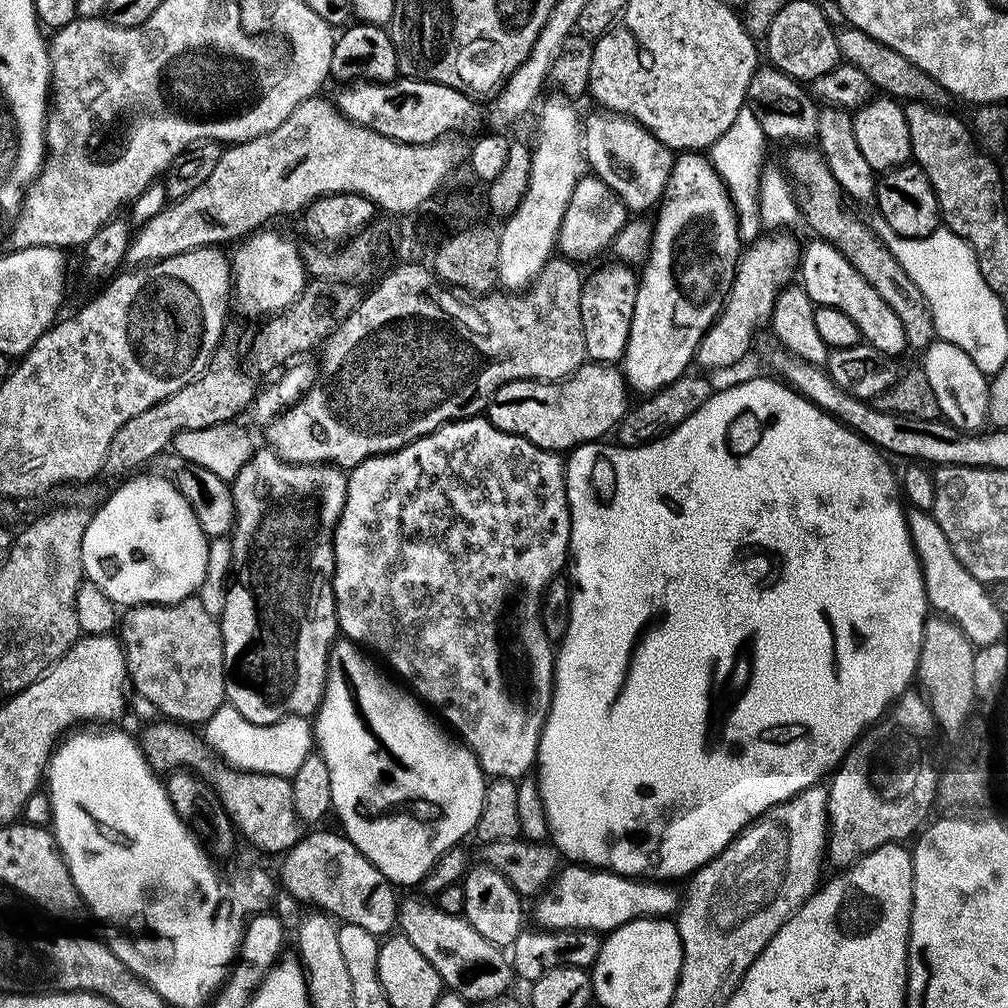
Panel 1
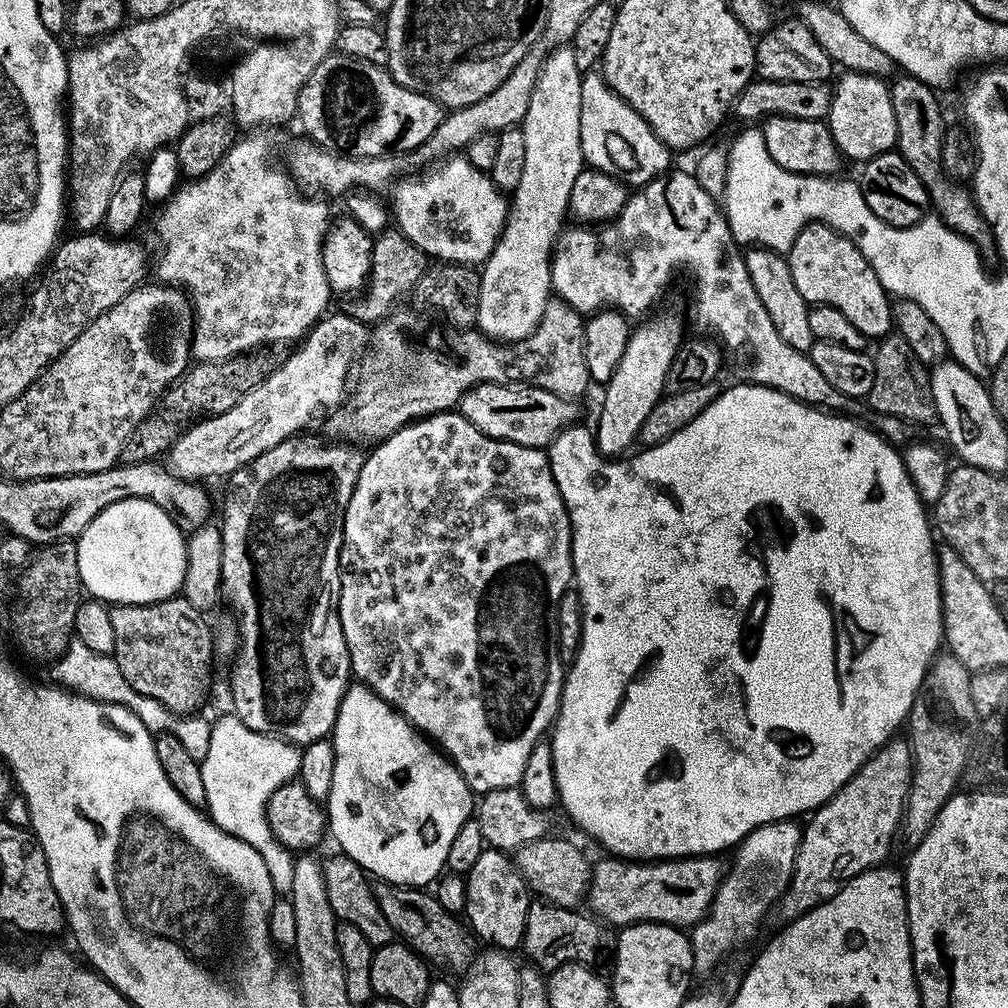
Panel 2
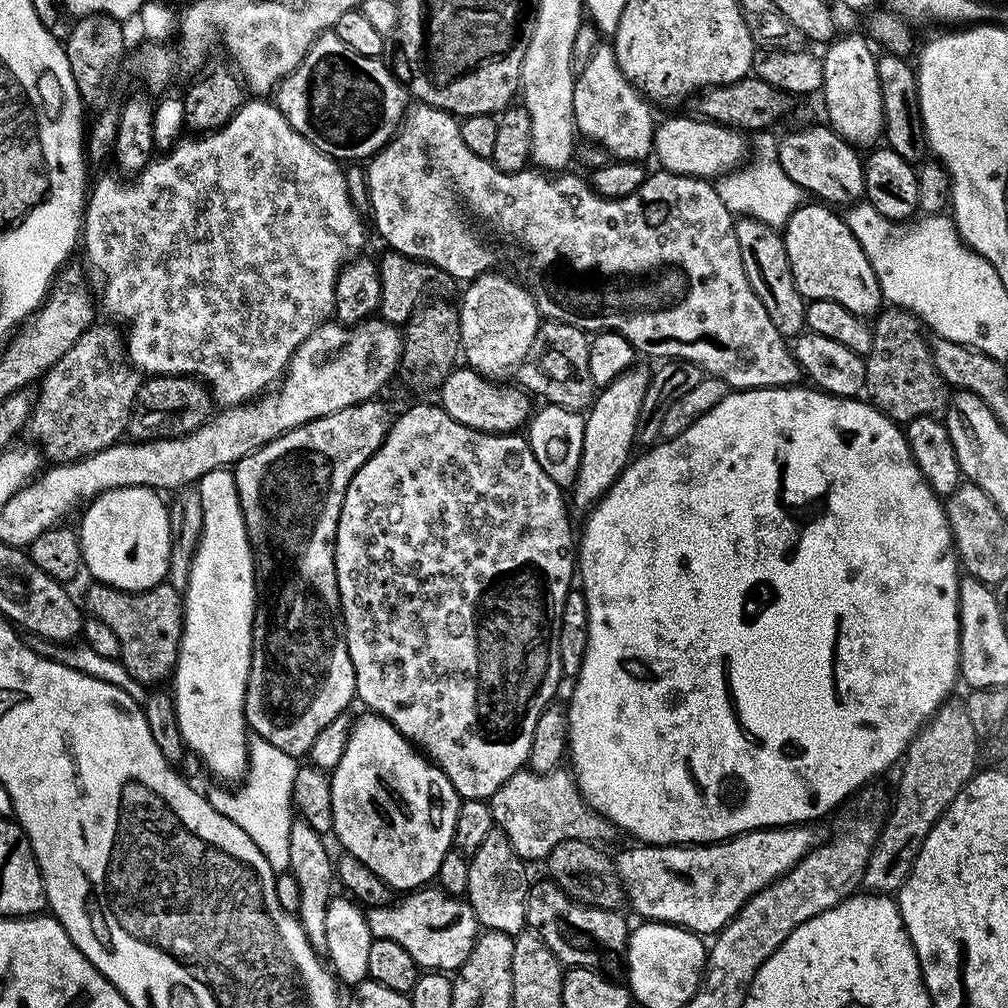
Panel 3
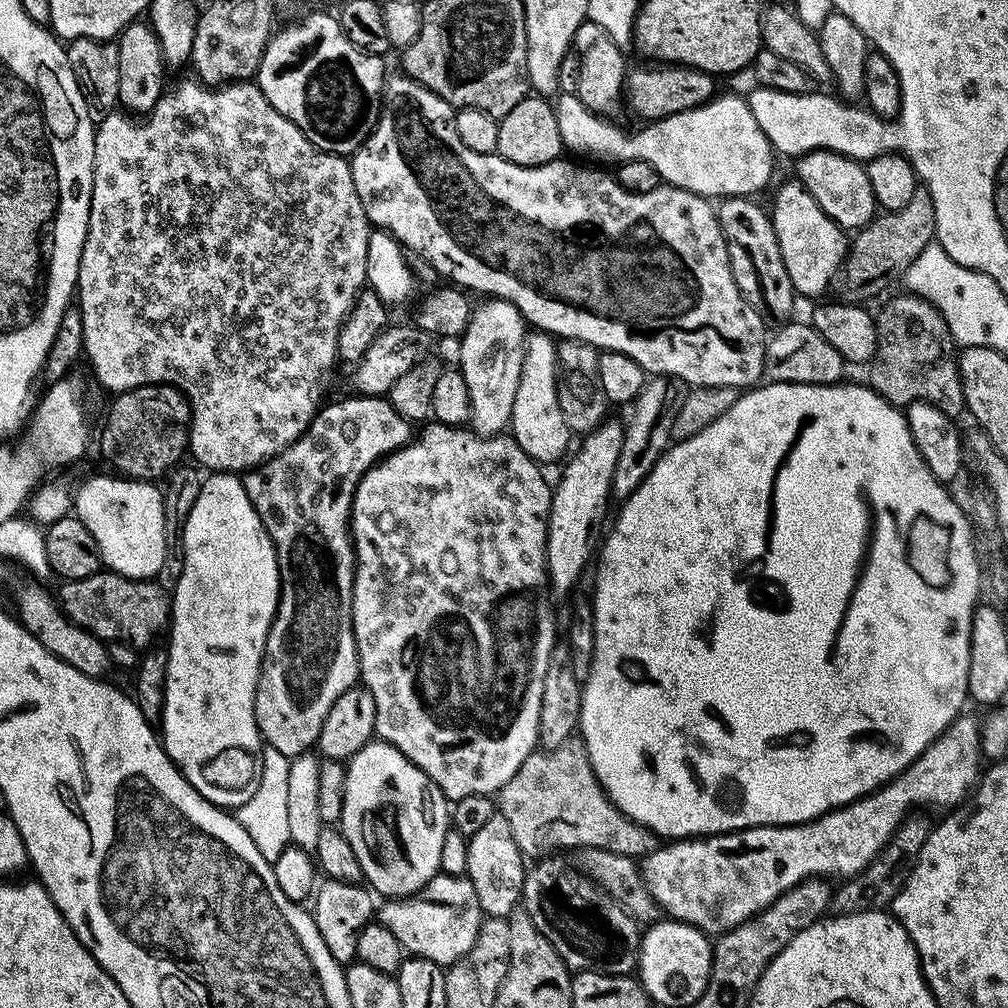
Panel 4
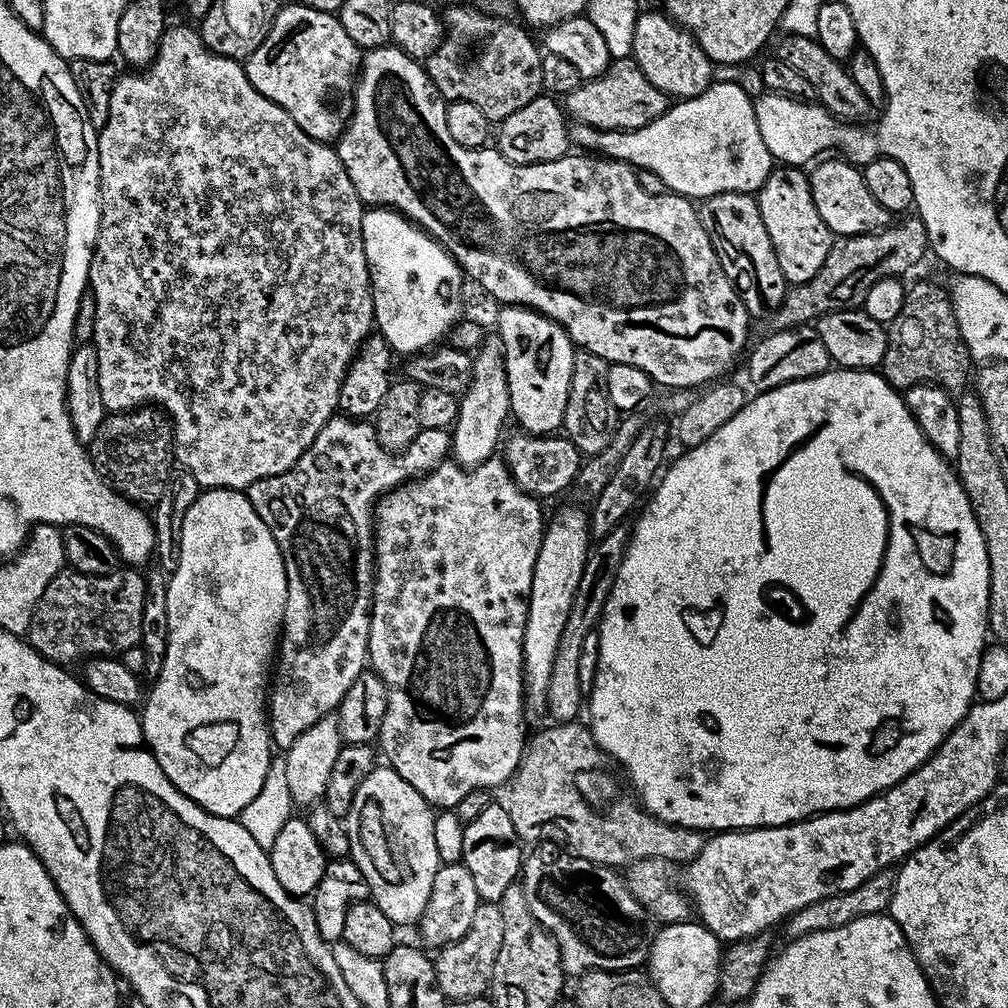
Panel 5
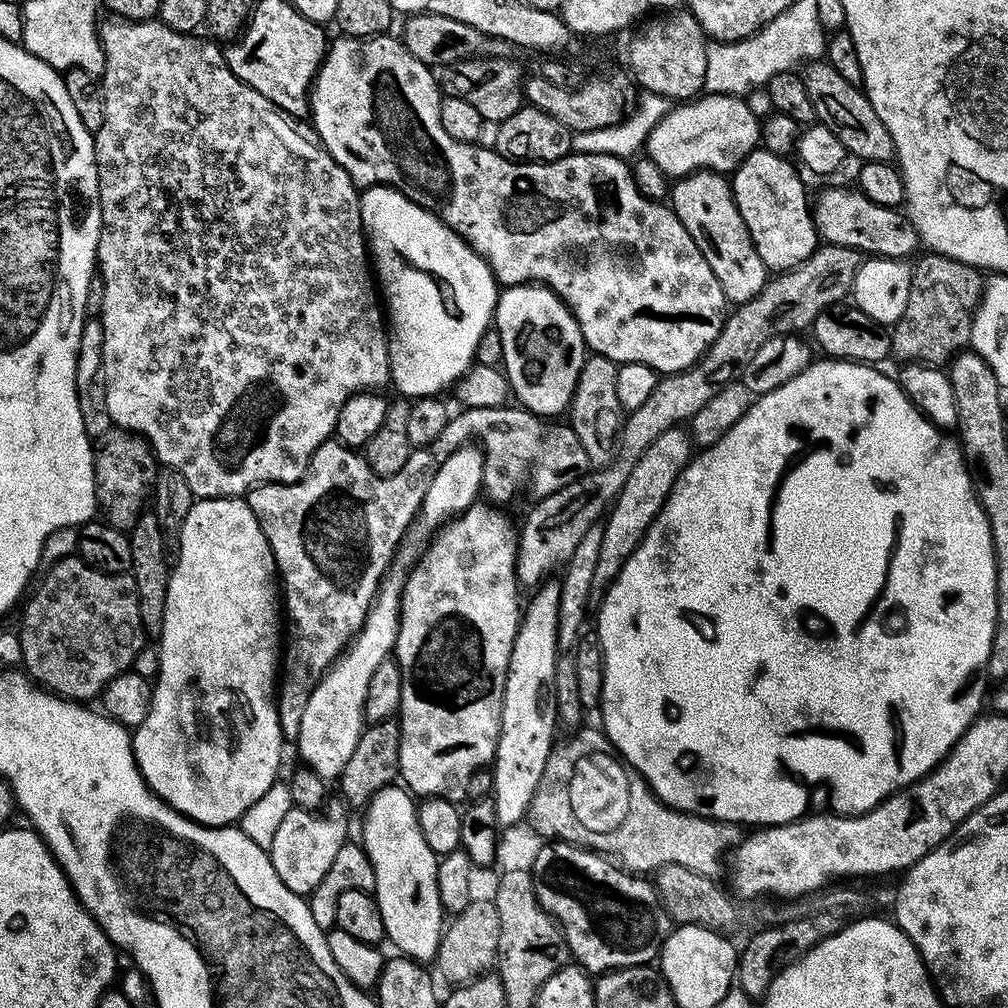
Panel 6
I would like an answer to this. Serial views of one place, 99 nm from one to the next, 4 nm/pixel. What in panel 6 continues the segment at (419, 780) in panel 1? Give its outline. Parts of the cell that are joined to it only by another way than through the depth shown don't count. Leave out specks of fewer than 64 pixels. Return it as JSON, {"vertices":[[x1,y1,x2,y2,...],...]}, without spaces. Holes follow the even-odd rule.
{"vertices":[[389,786,378,790,362,812,362,847,374,866,374,895,378,910,382,910,382,922,386,922,386,937,390,944,392,940,395,951,409,960,432,962,446,927,446,913,438,894,438,857,430,846,426,846,422,826,418,826,417,807,413,793,403,787]]}

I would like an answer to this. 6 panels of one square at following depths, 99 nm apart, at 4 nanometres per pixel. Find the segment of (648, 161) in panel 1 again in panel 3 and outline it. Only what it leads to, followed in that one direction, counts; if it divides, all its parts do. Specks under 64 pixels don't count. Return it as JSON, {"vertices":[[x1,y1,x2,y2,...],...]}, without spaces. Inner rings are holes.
{"vertices":[[600,42,590,55,585,70,576,78,574,118,577,133,601,146,609,157,644,162,647,156,653,155,653,140,657,130,657,125,652,122,651,110,649,101,640,95,626,74,622,74,611,43]]}

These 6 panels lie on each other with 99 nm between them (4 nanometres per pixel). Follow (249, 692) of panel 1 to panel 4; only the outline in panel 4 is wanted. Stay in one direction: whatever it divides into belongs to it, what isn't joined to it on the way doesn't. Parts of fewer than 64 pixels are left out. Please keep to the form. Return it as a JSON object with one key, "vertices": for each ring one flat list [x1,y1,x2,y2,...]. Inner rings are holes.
{"vertices":[[352,394,349,400,336,400,333,404,325,403,310,422,307,430,289,448,282,449,277,456,272,456,264,461,263,464,243,473,242,479,246,486,246,494,258,514,258,518,262,518,265,530,270,534,272,545,278,558,278,566,280,567,280,601,276,607,276,618,272,620,268,637,264,643,264,657,260,663,260,677,258,678,256,697,254,698,256,725,260,731,261,741,267,747,278,750,278,754,295,758,305,755,309,750,315,749,320,739,322,722,326,722,326,714,330,714,330,706,334,706,334,701,342,694,346,694,346,690,350,690,357,683,360,674,360,663,358,662,358,650,356,649,354,626,352,625,352,583,356,573,356,551,352,548,352,534,350,531,352,499,361,478,375,464,379,464,385,456,389,456,391,452,397,452,399,448,403,448,409,440,413,439,413,436,413,425,409,421,404,420,386,398]]}

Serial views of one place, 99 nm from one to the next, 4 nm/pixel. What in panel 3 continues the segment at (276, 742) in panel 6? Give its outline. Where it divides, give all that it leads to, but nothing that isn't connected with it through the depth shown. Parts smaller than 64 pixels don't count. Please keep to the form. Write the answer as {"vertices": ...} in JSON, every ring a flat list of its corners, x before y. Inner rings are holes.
{"vertices":[[225,466,210,470,198,481,198,487,204,511,203,534,197,544,188,587,182,592,185,631,174,673,178,730,184,739,185,749,196,753,197,758,220,779,217,781,239,781,248,771,250,729,244,719,244,699,252,665,252,627,258,603,256,560,252,557,252,544,248,540,233,469]]}

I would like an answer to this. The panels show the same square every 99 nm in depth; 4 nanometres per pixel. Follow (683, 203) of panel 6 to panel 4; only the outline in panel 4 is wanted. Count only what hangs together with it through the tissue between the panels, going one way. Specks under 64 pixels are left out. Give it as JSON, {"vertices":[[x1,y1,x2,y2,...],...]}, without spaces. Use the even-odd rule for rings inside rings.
{"vertices":[[730,196,719,205,720,229,728,247,732,277,746,302,768,326,783,326,793,319,792,307,798,294,786,274,786,262,782,262,782,250,778,250,778,238,774,234,771,215,747,196]]}

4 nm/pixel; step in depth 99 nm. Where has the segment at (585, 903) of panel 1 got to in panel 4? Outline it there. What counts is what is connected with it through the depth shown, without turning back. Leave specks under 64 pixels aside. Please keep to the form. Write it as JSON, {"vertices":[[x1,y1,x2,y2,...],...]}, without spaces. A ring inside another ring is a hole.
{"vertices":[[968,715,957,716,956,721,899,776,852,804,825,812,817,820,807,820,804,824,742,828,738,832,725,832,719,836,680,838,665,843,668,844,665,848,664,845,657,846,650,855,643,857,640,873,644,876,650,894,658,902,661,913,681,924,698,928,705,934,723,934,766,910,766,906,774,903,783,892,795,884,801,884,803,880,831,878,840,882,857,876,882,851,900,823,913,810,923,809,920,808,923,804,928,808,952,810,969,799,982,775,982,753,981,721]]}

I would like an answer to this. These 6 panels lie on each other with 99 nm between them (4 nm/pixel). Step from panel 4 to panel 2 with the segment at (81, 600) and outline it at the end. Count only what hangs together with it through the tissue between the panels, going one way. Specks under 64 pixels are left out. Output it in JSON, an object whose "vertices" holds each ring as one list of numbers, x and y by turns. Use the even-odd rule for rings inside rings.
{"vertices":[[177,594,168,600,153,604,118,604,110,607,110,622,114,625,114,657,121,667,122,675,139,694,162,702,171,712,192,714,204,700,208,692,208,679,212,676,212,648,214,652,214,632,204,621,193,601]]}

